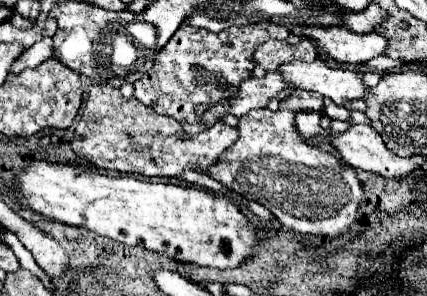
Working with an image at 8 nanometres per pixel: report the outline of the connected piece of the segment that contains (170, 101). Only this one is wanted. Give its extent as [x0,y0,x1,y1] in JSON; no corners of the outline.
[133,24,259,128]

